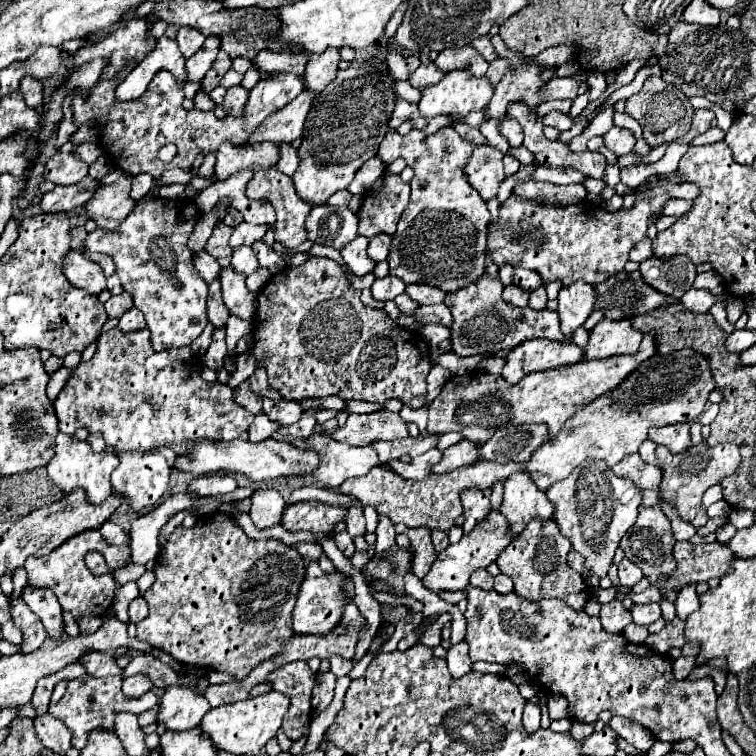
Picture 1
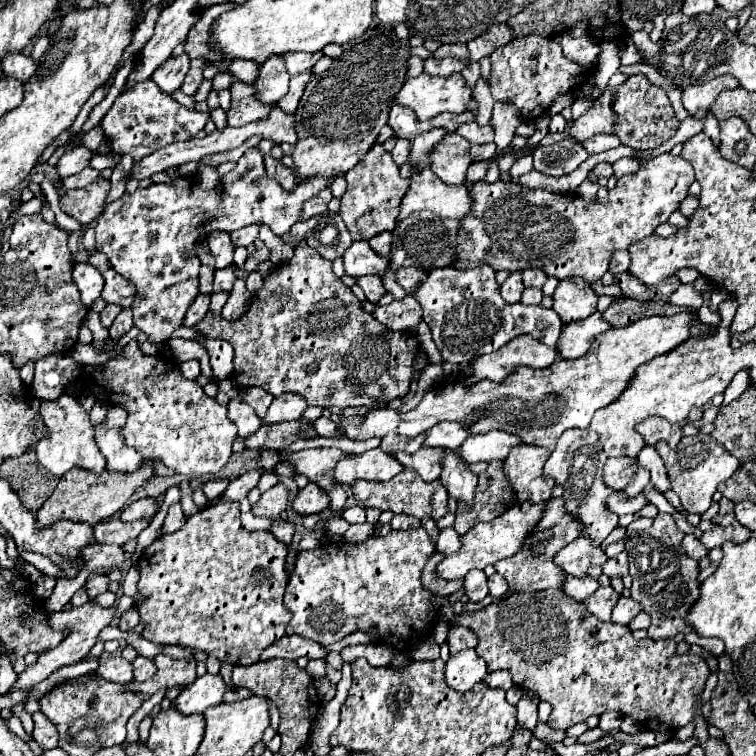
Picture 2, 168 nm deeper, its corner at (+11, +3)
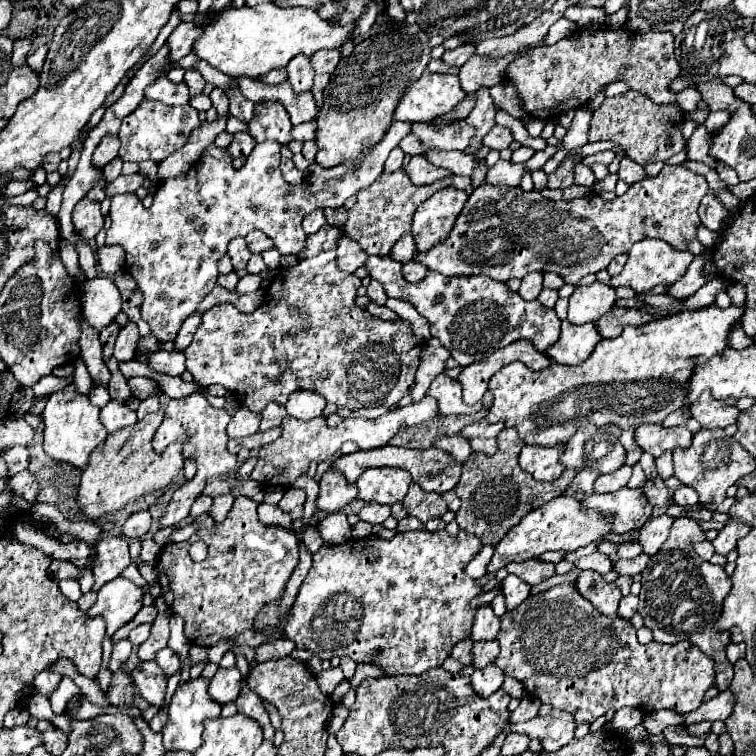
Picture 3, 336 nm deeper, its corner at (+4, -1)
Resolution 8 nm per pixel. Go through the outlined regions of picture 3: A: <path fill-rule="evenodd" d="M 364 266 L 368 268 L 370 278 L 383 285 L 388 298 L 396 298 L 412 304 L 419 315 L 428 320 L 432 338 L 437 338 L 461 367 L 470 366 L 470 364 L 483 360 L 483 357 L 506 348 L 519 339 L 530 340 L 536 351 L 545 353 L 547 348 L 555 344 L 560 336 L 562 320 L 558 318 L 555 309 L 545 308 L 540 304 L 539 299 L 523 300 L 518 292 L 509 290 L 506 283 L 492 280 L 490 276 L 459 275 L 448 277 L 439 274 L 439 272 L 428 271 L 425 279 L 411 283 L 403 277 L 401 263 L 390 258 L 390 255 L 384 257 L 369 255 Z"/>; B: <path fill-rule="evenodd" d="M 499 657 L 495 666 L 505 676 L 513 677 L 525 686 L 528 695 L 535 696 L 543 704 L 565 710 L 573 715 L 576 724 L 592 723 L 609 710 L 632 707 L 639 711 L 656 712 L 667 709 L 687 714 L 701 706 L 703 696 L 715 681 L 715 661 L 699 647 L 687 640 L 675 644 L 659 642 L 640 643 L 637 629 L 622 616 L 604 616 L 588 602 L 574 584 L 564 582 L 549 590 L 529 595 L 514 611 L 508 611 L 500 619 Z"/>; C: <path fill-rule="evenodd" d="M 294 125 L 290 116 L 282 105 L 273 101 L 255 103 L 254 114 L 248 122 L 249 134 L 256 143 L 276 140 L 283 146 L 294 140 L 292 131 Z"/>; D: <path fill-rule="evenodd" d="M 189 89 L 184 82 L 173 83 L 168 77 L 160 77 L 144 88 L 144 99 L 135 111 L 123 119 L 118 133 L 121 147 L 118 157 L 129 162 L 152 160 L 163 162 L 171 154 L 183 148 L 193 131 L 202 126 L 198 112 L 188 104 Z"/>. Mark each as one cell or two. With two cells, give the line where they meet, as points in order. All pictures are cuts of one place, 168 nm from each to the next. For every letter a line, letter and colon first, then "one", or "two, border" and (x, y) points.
A: one
B: one
C: one
D: two, border (144, 99), (153, 99), (169, 105), (187, 103)

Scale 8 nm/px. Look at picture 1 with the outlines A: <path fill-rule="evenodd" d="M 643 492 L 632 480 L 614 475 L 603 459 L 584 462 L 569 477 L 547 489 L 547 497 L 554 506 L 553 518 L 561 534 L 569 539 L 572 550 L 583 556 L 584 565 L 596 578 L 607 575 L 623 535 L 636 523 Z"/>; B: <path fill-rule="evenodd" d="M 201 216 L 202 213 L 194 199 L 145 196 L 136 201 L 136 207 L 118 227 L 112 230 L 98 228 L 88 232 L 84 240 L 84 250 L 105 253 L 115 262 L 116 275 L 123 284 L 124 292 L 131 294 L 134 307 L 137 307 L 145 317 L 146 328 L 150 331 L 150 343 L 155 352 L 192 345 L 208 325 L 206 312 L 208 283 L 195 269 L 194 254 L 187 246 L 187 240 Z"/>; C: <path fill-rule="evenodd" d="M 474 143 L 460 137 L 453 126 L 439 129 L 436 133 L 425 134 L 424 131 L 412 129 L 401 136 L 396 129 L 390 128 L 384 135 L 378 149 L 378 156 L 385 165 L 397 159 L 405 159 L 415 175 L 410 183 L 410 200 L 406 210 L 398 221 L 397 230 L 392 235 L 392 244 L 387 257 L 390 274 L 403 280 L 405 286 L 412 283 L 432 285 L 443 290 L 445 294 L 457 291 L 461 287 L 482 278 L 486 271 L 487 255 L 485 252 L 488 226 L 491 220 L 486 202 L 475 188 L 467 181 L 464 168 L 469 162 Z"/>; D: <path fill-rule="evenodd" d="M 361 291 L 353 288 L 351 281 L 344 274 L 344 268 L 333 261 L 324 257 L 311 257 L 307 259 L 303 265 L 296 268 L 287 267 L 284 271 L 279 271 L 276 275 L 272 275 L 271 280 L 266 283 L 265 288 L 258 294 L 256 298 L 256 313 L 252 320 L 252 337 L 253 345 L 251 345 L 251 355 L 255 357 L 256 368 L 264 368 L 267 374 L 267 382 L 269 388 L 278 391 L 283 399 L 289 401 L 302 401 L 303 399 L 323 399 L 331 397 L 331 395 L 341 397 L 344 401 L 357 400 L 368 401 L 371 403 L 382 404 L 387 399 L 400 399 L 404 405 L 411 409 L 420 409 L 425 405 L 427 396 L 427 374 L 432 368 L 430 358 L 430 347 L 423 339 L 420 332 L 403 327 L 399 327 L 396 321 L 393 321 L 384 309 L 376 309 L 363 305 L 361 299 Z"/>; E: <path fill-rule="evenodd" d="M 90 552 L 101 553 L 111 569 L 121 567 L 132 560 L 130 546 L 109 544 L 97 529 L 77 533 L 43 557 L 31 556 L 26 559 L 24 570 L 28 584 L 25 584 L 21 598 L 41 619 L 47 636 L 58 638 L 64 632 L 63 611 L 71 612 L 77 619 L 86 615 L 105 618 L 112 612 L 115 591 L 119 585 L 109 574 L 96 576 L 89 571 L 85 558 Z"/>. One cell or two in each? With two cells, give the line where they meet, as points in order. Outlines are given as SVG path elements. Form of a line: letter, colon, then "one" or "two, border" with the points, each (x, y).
A: one
B: one
C: one
D: one
E: two, border (28, 584), (47, 587), (54, 594), (62, 611)

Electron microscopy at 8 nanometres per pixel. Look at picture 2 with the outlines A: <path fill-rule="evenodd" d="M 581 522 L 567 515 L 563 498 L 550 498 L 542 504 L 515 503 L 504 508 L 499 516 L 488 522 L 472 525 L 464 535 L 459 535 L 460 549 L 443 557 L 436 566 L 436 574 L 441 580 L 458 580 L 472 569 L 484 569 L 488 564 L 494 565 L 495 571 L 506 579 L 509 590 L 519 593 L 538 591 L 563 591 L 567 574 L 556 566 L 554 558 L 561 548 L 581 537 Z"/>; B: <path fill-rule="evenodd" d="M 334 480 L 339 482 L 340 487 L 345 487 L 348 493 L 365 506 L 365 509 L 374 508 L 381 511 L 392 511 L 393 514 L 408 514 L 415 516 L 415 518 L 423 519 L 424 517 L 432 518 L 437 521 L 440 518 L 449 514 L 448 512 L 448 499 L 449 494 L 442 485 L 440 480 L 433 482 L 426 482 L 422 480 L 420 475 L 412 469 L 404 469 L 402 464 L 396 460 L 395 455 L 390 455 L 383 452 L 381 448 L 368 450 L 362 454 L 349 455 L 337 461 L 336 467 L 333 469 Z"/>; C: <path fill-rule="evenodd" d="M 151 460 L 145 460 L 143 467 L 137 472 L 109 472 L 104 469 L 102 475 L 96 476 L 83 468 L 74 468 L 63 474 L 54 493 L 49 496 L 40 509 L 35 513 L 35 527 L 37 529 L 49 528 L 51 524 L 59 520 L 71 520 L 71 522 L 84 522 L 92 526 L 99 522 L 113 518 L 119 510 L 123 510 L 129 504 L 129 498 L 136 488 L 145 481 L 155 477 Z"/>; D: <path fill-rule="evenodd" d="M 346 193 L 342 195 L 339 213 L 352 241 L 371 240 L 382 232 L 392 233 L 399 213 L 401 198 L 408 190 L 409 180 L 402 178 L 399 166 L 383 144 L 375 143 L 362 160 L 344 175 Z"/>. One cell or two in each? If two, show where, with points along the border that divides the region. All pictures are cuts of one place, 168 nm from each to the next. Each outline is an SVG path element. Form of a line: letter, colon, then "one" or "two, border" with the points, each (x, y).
A: two, border (545, 503), (540, 517), (527, 534), (523, 544), (513, 554), (498, 559), (493, 564)
B: two, border (404, 469), (388, 480), (380, 481), (359, 478), (353, 480), (345, 487)
C: one
D: one

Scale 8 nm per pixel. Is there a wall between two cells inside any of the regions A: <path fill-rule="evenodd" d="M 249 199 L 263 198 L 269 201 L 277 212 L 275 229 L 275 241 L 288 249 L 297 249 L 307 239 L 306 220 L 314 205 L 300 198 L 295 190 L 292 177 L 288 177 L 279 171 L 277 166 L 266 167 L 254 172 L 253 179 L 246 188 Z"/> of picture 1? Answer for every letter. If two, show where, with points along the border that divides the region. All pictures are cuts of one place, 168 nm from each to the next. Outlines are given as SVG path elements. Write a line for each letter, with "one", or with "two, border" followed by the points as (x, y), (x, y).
A: one

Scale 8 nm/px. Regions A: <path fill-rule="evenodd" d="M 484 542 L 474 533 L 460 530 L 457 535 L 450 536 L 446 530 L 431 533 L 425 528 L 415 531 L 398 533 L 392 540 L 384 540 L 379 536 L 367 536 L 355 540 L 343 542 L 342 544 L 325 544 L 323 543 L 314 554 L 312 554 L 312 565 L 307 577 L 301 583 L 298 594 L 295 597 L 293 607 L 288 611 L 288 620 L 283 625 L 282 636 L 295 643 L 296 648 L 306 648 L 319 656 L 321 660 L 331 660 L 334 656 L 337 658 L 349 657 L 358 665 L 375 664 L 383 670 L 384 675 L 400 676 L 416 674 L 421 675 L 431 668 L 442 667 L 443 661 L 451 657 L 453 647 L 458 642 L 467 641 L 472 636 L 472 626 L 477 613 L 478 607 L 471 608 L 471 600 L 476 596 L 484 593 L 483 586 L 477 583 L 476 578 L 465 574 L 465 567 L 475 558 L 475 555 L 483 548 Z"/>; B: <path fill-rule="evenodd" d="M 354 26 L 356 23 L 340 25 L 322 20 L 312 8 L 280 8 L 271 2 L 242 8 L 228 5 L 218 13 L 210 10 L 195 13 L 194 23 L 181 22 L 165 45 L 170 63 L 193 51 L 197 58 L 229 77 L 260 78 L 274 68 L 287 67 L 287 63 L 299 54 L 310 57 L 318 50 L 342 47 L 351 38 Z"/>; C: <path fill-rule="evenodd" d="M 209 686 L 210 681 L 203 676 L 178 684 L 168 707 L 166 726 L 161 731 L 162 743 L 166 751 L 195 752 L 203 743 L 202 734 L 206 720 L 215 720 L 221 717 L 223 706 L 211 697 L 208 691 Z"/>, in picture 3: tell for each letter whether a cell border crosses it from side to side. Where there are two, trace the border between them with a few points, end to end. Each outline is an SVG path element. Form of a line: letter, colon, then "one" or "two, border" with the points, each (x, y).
A: one
B: two, border (193, 24), (200, 30), (199, 34), (192, 41), (192, 50)
C: one

